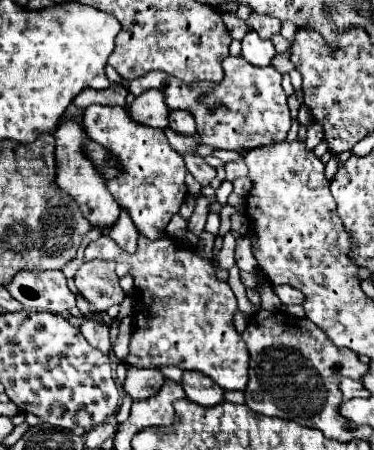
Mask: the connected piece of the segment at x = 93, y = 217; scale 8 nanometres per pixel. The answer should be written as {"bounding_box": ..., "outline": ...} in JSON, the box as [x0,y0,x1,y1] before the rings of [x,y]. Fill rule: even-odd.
{"bounding_box":[56,120,120,226],"outline":[[[64,120],[56,130],[56,182],[58,186],[68,192],[72,198],[76,198],[78,206],[82,208],[84,216],[92,222],[92,226],[112,226],[120,214],[118,202],[114,202],[114,196],[106,190],[106,178],[102,172],[82,154],[82,146],[88,140],[86,132],[82,130],[82,124],[76,120]]]}

